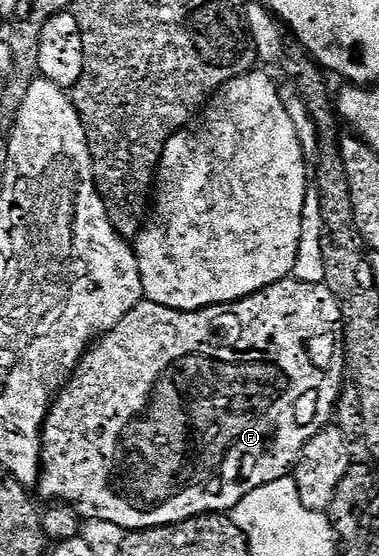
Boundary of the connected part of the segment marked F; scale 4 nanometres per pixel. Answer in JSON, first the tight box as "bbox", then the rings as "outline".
{"bbox":[36,278,343,533],"outline":[[[294,278],[280,279],[275,285],[264,287],[245,299],[234,303],[216,303],[200,311],[176,311],[158,303],[136,303],[119,321],[96,340],[85,352],[81,362],[61,388],[49,408],[45,426],[41,428],[41,464],[36,490],[45,501],[60,501],[71,505],[82,520],[111,521],[127,533],[148,527],[165,527],[169,523],[187,521],[196,515],[229,513],[255,489],[271,481],[286,478],[301,456],[303,445],[325,427],[339,407],[343,390],[343,340],[341,337],[341,310],[331,293],[322,283],[298,283]]]}

